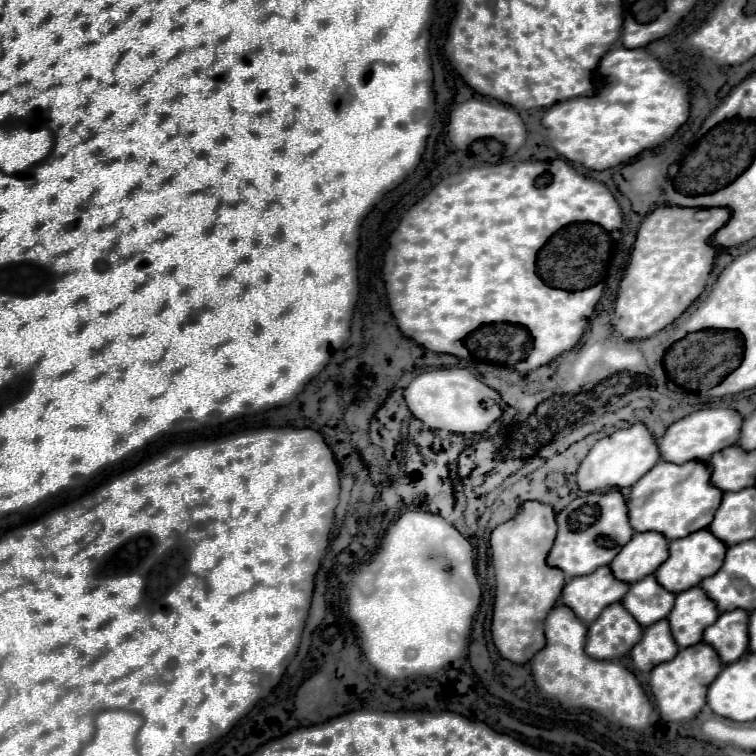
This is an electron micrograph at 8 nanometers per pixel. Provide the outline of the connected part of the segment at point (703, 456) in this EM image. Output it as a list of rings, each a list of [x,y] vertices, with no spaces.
[[[708,408],[692,412],[690,416],[674,422],[662,440],[658,440],[662,460],[670,460],[674,464],[684,464],[688,460],[702,460],[708,462],[714,452],[720,452],[726,446],[732,446],[740,438],[742,416],[732,408]]]

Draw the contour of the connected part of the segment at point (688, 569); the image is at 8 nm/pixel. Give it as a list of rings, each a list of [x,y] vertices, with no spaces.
[[[698,530],[698,532],[692,532],[690,536],[682,538],[682,540],[672,540],[670,542],[670,556],[668,560],[656,570],[656,578],[658,582],[678,594],[678,592],[684,592],[686,588],[692,588],[696,584],[700,584],[704,578],[712,576],[714,572],[720,570],[722,562],[724,562],[724,556],[726,556],[726,544],[722,540],[718,540],[710,530]]]

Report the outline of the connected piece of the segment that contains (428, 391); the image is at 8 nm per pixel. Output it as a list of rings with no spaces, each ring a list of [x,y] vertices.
[[[442,368],[424,372],[408,384],[404,400],[410,412],[432,430],[482,434],[490,428],[490,424],[494,424],[502,416],[500,394],[480,382],[468,368]]]

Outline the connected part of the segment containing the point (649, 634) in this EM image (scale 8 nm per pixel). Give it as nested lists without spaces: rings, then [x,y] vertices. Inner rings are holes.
[[[658,620],[644,630],[642,640],[632,648],[630,656],[640,672],[650,672],[654,666],[672,660],[678,654],[678,644],[672,638],[668,620]]]

